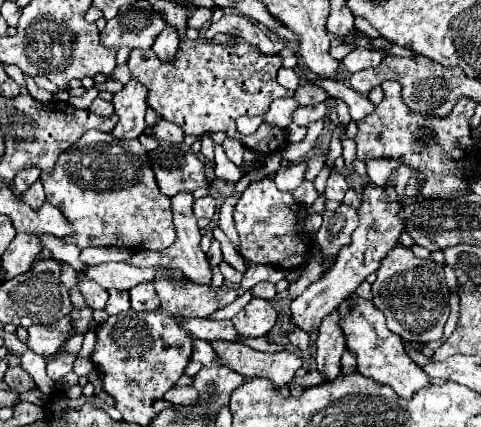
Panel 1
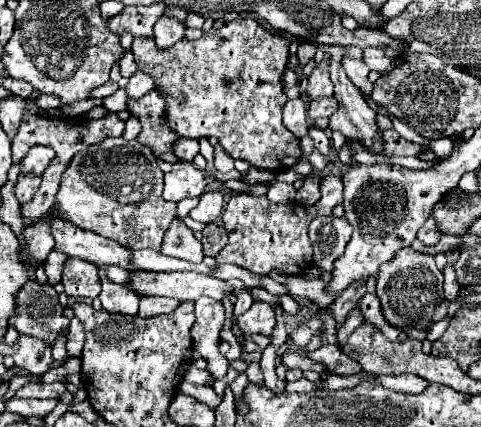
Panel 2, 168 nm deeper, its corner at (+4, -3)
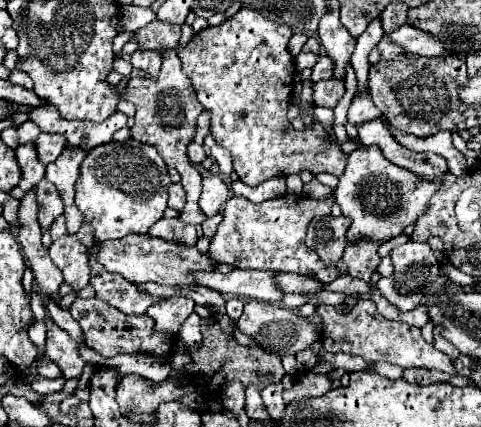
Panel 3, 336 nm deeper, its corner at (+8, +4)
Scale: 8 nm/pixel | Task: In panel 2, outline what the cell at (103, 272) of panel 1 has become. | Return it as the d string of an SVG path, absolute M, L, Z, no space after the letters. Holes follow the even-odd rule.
M138 270L130 272L128 288L136 290L142 296L168 296L176 300L198 300L200 296L210 296L222 300L230 296L232 290L224 280L198 272L152 272Z

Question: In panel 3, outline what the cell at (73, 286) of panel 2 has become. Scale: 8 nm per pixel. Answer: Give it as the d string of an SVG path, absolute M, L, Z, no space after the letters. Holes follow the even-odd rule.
M64 235L50 245L50 257L64 275L64 283L70 283L74 291L84 289L90 283L88 249L76 235Z

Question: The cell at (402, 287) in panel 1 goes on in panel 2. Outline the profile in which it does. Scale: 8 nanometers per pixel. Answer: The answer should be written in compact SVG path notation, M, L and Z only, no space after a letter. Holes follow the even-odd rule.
M402 248L396 252L396 256L380 266L378 280L376 280L376 296L382 304L382 312L386 320L396 328L416 328L416 330L430 330L432 328L432 316L436 308L440 306L444 288L442 288L444 276L434 264L434 256L422 254L408 248Z

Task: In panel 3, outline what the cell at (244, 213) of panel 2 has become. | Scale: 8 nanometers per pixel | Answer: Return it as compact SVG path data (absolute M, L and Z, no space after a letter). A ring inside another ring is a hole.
M284 195L264 203L250 203L244 197L232 197L226 201L224 221L218 225L216 235L210 241L210 253L220 263L234 265L236 269L270 269L284 273L298 273L314 277L320 283L330 283L340 277L336 265L326 265L316 251L308 249L304 239L308 225L314 217L330 215L334 199L316 201L304 195Z

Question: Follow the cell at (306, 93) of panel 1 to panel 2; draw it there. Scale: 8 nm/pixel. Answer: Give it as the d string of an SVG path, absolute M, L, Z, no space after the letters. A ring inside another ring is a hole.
M314 68L314 72L308 76L308 88L306 88L306 98L308 100L314 100L314 98L320 98L320 96L334 96L334 84L328 76L326 70L322 68Z

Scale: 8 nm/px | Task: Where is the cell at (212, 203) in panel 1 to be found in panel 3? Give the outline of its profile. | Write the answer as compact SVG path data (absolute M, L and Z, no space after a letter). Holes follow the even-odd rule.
M212 175L202 181L200 209L206 217L214 217L226 201L228 201L228 187L218 175Z

